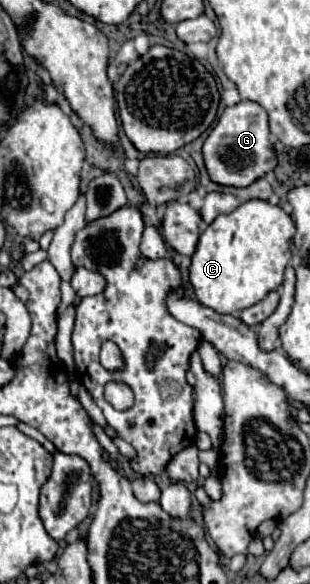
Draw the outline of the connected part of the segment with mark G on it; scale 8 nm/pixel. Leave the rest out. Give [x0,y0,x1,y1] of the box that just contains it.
[202,101,278,187]

